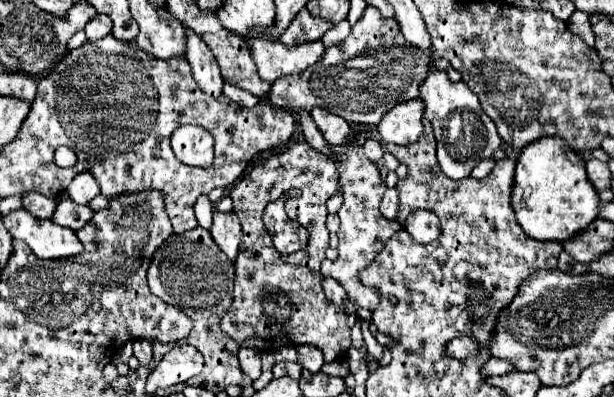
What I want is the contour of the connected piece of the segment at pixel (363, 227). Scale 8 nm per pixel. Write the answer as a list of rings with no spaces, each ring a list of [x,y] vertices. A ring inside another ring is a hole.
[[[351,138],[343,150],[337,152],[337,172],[339,172],[339,186],[343,194],[343,204],[339,208],[339,258],[335,262],[323,262],[321,274],[337,278],[341,286],[345,286],[347,296],[359,306],[367,310],[375,310],[379,306],[377,290],[369,290],[367,286],[361,286],[357,282],[357,274],[373,262],[373,258],[383,250],[385,242],[397,232],[397,222],[389,222],[379,212],[379,202],[387,190],[387,186],[379,178],[379,170],[369,158],[365,158],[363,148],[357,144],[355,138]]]

